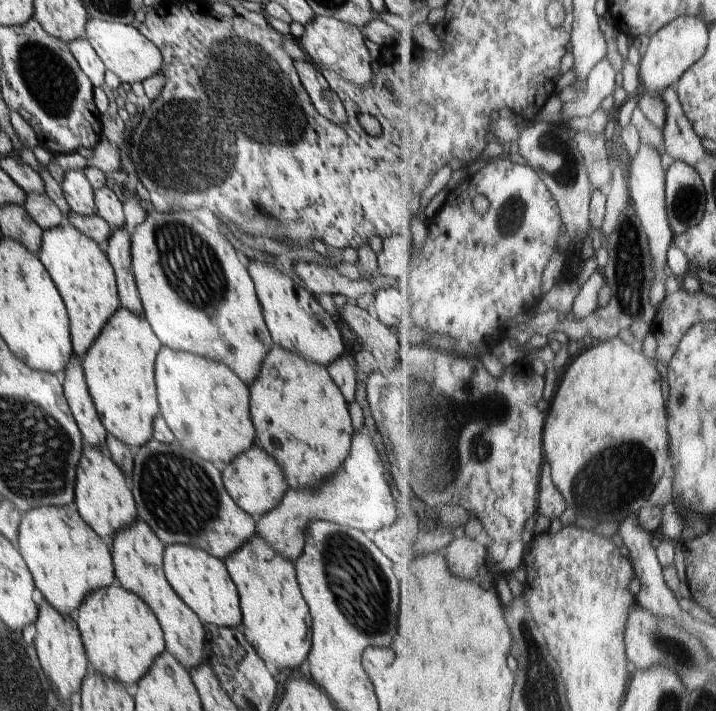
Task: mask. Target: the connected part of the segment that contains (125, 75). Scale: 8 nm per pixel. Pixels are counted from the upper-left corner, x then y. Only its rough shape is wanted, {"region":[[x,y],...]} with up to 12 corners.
{"region":[[89,19],[85,38],[122,83],[161,70],[158,46],[126,25]]}

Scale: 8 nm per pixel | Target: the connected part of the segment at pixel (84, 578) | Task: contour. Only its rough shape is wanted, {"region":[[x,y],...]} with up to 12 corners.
{"region":[[73,504],[24,512],[15,544],[64,616],[114,582]]}

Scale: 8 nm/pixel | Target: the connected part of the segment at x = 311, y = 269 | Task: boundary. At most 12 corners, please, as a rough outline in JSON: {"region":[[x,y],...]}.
{"region":[[310,260],[295,262],[295,274],[314,298],[374,295],[377,276],[350,280]]}

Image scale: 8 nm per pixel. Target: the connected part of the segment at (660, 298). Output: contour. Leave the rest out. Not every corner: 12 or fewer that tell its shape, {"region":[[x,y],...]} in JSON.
{"region":[[644,144],[629,178],[634,212],[656,260],[653,304],[667,300],[669,214],[662,152]]}

